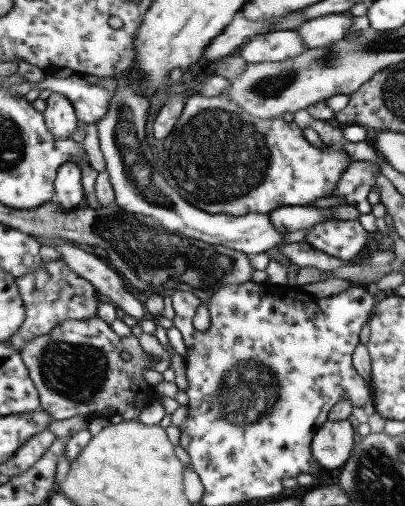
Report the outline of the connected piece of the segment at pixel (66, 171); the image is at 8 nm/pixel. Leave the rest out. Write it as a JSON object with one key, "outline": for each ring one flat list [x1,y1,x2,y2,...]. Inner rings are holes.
{"outline":[[65,163,57,175,57,203,63,209,79,209,83,205,85,189,81,181,81,167,77,163]]}

